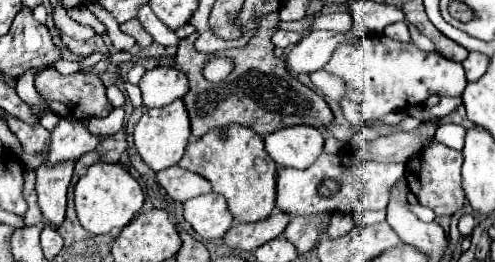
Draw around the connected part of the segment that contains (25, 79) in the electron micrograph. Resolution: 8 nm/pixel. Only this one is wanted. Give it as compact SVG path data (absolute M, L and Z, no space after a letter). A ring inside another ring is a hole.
M35 69L23 73L23 75L17 79L17 95L19 95L25 103L29 103L29 105L39 105L39 103L41 103L41 97L39 97L39 93L37 93L35 87L33 87L33 77L35 77Z

